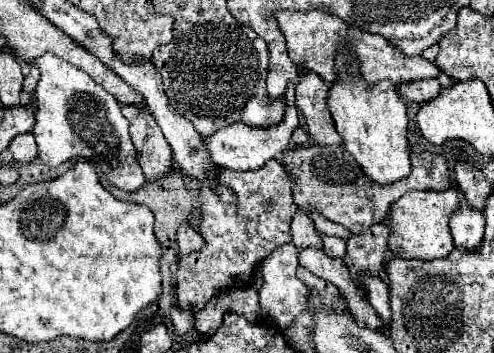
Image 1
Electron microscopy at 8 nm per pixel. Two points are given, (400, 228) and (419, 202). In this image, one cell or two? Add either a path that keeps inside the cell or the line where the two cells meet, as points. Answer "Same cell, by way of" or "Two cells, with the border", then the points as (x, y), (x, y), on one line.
Same cell, by way of (416, 218)

